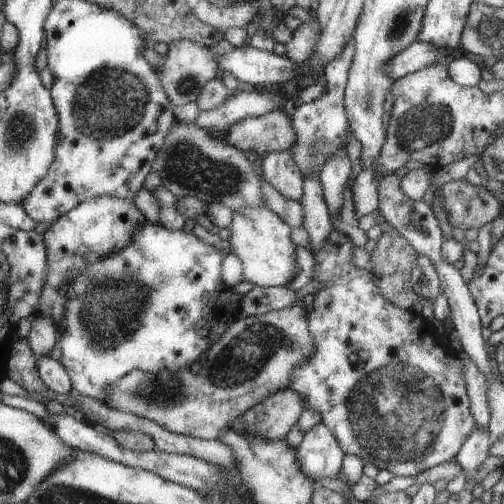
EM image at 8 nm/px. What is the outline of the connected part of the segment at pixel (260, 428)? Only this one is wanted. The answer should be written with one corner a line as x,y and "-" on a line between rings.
290,388
282,389
246,411
229,427
239,433
250,431
267,439
284,439
290,428
297,424
305,406
306,401
301,394

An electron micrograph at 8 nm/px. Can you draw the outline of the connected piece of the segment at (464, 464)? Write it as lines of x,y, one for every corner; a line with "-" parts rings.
475,426
469,438
465,440
461,451
457,452
455,456
461,468
467,472
466,483
468,478
472,478
476,470
486,460
490,446
489,428

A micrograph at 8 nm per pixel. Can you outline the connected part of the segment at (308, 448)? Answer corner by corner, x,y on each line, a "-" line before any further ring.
322,422
305,432
296,452
299,467
316,484
321,478
335,478
345,454
334,432

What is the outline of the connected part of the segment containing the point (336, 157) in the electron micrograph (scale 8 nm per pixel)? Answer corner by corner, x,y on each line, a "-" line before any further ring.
339,148
324,163
319,174
322,181
323,195
332,215
339,215
343,205
343,190
349,180
349,174
354,163
350,161
346,148

